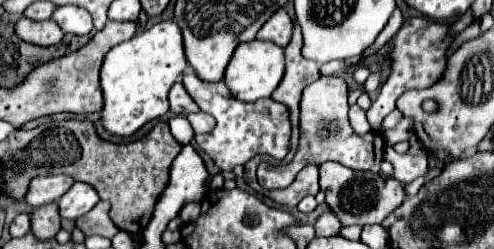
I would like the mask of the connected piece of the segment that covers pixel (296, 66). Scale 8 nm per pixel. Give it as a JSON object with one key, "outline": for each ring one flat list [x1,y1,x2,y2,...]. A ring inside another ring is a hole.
{"outline":[[295,23,293,39,285,47,285,63,287,63,285,75,283,75,279,87,271,95,275,101,281,101,289,107,293,131,297,131,297,133,299,133,299,99,301,99,301,93,307,85,311,85,311,81,317,81,321,77,319,65,311,63,309,59,303,59,301,47,303,47,301,45,301,29]]}

